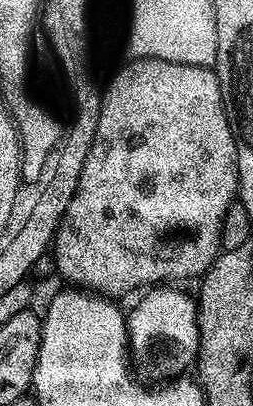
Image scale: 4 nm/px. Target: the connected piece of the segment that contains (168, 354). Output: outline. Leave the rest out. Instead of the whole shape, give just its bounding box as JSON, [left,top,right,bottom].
[127,286,199,382]

